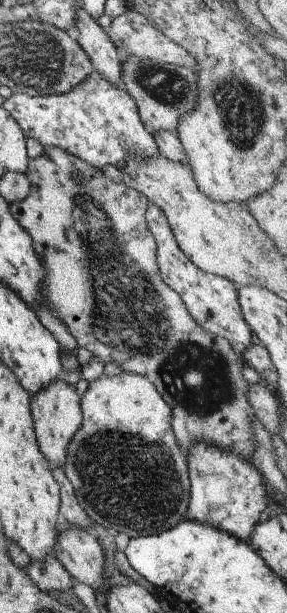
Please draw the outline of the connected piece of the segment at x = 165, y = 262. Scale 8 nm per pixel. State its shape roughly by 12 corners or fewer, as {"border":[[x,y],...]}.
{"border":[[164,214],[144,219],[164,285],[200,328],[240,356],[255,339],[237,287],[178,249]]}

